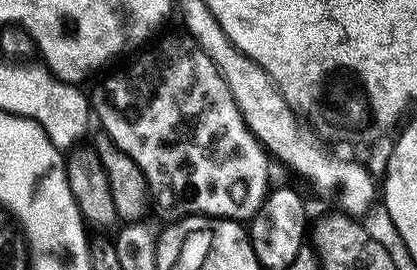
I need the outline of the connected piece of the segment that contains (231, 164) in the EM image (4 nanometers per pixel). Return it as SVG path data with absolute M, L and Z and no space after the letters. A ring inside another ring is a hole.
M166 36L155 48L149 48L127 72L111 78L110 108L106 104L96 108L97 123L98 120L102 123L101 131L117 148L124 150L136 166L140 166L150 188L153 207L156 212L158 208L160 215L170 216L166 218L217 216L249 221L260 210L271 187L271 161L266 149L244 122L236 102L232 102L228 82L224 82L212 58L200 50L191 36Z

